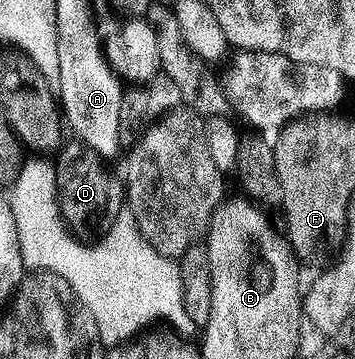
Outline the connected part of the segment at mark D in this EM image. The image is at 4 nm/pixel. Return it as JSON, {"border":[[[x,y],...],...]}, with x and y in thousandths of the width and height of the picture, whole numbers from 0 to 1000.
{"border":[[[208,382],[192,387],[189,401],[180,396],[163,412],[166,435],[152,435],[149,443],[155,524],[166,540],[166,591],[177,596],[177,618],[200,635],[203,646],[256,660],[299,643],[313,630],[313,618],[332,604],[335,591],[349,585],[352,521],[338,490],[332,499],[301,468],[310,462],[290,435],[270,426],[254,404]]]}

